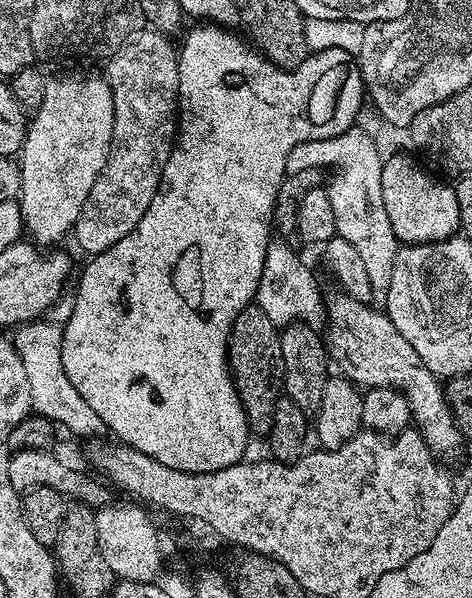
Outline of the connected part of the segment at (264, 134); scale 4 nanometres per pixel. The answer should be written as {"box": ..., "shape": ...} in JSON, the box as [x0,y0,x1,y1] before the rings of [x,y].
{"box":[61,25,365,473],"shape":[[[195,25],[195,28],[183,39],[183,47],[178,48],[179,57],[179,97],[177,100],[177,134],[173,140],[171,156],[163,170],[157,193],[145,209],[145,217],[137,221],[129,237],[121,237],[117,245],[105,249],[100,255],[90,256],[87,268],[79,279],[79,288],[75,291],[75,304],[71,307],[71,316],[62,324],[61,365],[65,365],[65,377],[73,381],[73,389],[85,397],[93,408],[93,413],[101,417],[104,428],[116,435],[120,444],[137,449],[161,465],[170,465],[172,469],[181,469],[189,473],[213,473],[229,465],[240,462],[247,451],[249,428],[243,403],[231,377],[231,368],[227,362],[227,342],[231,336],[233,321],[249,306],[252,306],[257,285],[261,281],[261,269],[265,267],[266,251],[273,240],[274,207],[278,189],[289,168],[287,158],[297,144],[318,139],[332,139],[356,126],[359,110],[365,107],[365,84],[358,66],[353,65],[350,51],[325,49],[308,54],[305,61],[292,71],[270,63],[267,56],[260,53],[242,34],[218,25]]]}

